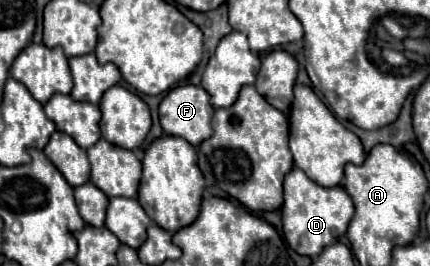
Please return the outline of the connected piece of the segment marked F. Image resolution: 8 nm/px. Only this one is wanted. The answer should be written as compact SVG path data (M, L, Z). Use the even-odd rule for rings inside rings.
M183 85L171 89L159 105L159 117L167 135L183 137L193 147L213 135L213 107L209 103L209 93L201 87Z

